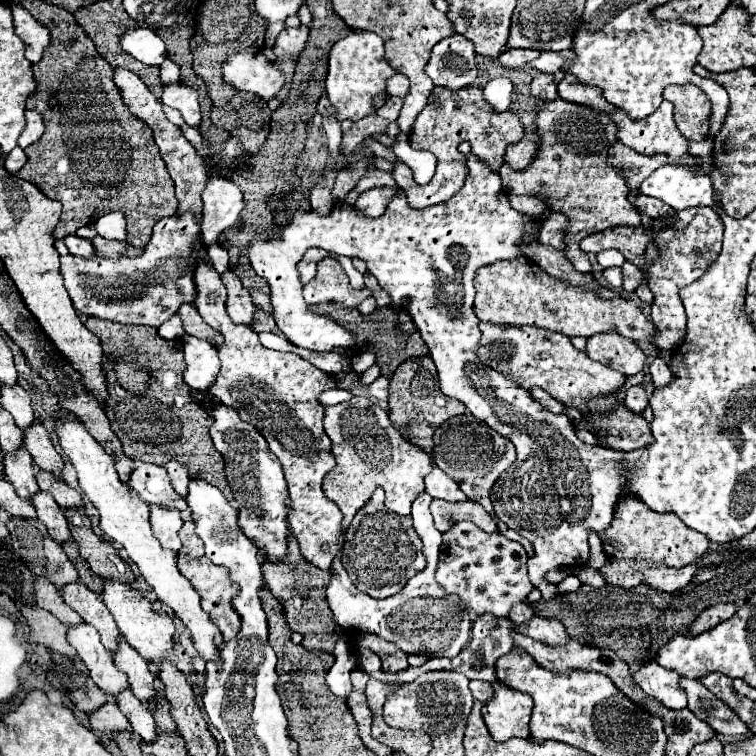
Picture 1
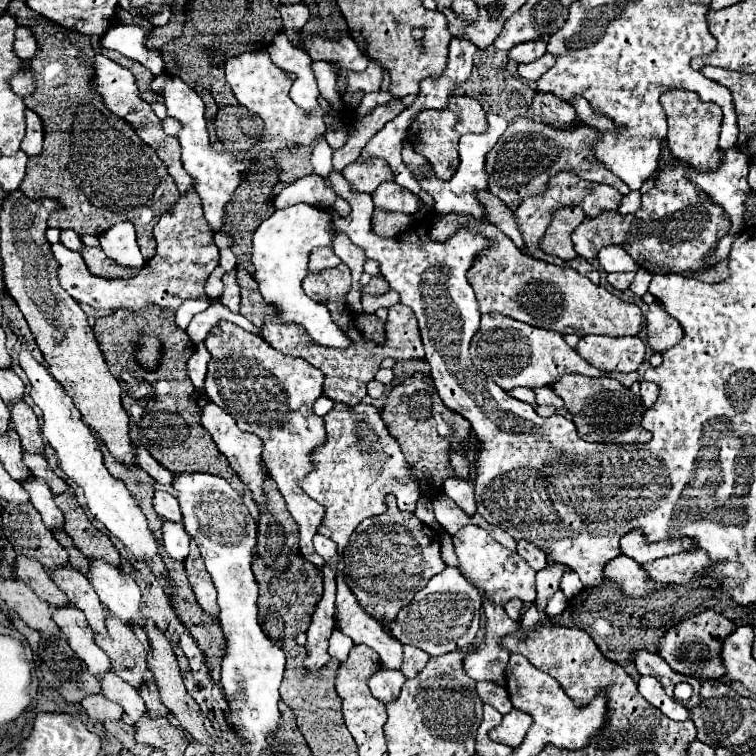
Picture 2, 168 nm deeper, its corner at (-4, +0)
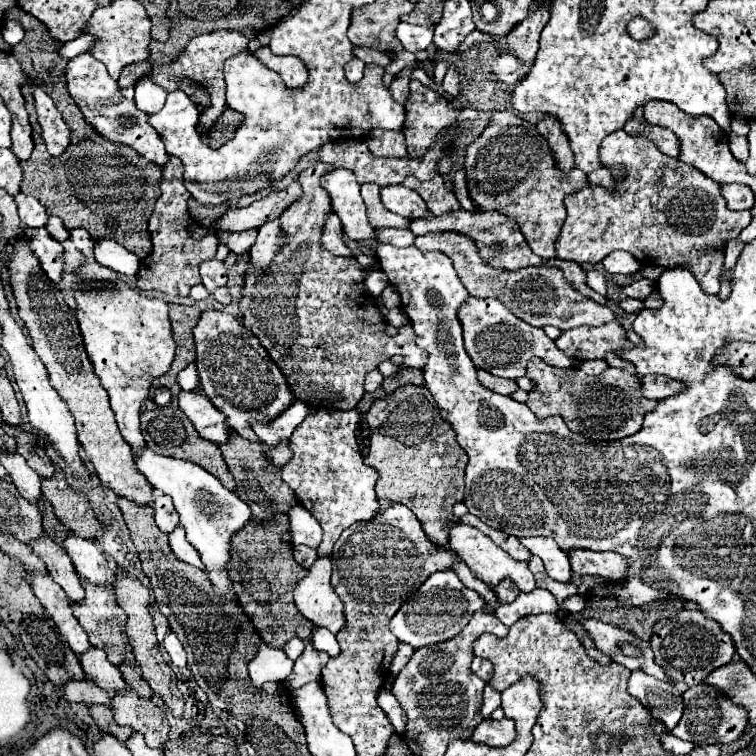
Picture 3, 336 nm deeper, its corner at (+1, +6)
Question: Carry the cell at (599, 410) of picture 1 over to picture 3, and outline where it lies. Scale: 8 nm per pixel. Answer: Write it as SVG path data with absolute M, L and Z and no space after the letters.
M530 359L526 377L532 381L526 405L538 419L560 415L570 431L592 441L616 441L634 435L642 429L644 415L656 409L656 401L644 399L640 377L626 369L608 367L604 373L590 377L574 367L560 369L542 359Z

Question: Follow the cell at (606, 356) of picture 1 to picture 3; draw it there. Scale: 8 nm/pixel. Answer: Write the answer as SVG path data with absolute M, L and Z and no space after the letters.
M612 321L600 327L568 329L554 343L568 357L576 361L586 361L586 359L604 359L608 351L620 353L628 345L628 339L624 327L618 321Z

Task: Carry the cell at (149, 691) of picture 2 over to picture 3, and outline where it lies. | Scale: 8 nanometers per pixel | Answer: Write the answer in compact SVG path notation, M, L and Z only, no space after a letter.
M124 661L124 663L118 665L118 669L120 669L124 681L126 681L132 689L136 689L136 693L138 693L140 697L148 697L148 699L150 699L152 689L150 689L148 683L140 677L140 667L138 667L136 663L132 663L132 661Z

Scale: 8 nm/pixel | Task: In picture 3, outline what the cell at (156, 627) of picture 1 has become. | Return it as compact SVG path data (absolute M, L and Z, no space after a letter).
M68 535L64 541L64 549L82 579L88 579L90 583L96 585L106 585L106 587L112 585L114 569L110 567L106 555L94 541Z

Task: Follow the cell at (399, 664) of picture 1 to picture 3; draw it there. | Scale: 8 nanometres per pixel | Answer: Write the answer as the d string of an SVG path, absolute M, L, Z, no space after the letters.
M318 557L316 563L308 569L308 575L294 587L292 595L298 611L306 619L310 619L316 627L326 627L332 633L338 633L346 627L342 611L344 603L334 593L330 575L330 557Z

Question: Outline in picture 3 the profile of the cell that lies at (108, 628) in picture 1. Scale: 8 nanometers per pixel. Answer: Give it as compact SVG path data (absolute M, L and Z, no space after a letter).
M42 535L40 539L34 539L30 545L32 545L34 553L46 563L48 573L66 591L66 595L72 601L82 601L84 589L82 589L82 583L76 575L76 569L74 569L70 557L66 555L66 551L60 545L56 545L48 535Z

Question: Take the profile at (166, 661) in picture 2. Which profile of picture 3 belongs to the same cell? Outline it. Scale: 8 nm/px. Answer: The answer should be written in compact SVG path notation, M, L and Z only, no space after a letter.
M116 569L116 575L114 575L114 583L112 583L112 589L114 589L114 595L116 595L116 601L118 605L126 611L128 615L128 623L126 623L126 633L128 633L128 641L132 645L132 651L134 651L134 657L142 669L142 677L148 681L150 689L160 693L162 701L172 709L174 717L180 717L182 711L184 711L184 699L182 699L182 693L178 691L176 687L176 675L174 671L170 669L170 665L162 659L162 653L160 653L160 647L158 647L158 641L156 641L156 635L154 635L154 625L152 625L152 615L148 613L148 589L132 575L124 575L122 569Z

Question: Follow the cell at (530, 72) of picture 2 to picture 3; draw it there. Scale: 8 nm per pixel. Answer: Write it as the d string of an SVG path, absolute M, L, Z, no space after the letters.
M506 51L496 59L496 63L492 65L492 73L494 73L494 77L498 79L498 81L502 81L502 83L506 83L508 87L514 87L514 85L518 85L524 77L526 77L526 73L528 73L528 69L530 69L532 65L524 65L524 63L520 63L514 55L508 55Z

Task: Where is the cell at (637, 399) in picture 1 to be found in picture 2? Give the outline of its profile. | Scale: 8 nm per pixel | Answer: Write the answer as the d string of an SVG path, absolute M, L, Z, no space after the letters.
M647 381L641 383L641 399L643 399L645 407L651 407L655 403L657 395L659 395L659 387L655 383L647 383Z

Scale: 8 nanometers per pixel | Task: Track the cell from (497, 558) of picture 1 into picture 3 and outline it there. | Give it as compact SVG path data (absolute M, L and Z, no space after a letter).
M458 523L452 531L450 531L450 547L462 557L462 561L488 585L488 587L496 587L502 579L510 577L520 591L532 591L536 587L534 583L534 575L528 569L528 563L520 563L510 559L510 555L506 555L488 535L484 535L482 531L478 531L472 525L464 525Z

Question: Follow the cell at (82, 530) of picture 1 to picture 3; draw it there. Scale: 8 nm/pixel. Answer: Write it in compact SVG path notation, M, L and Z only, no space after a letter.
M56 469L50 479L42 479L42 495L50 501L62 525L66 525L72 533L86 539L96 539L102 535L100 521L96 519L88 497L74 491L66 483L62 469Z

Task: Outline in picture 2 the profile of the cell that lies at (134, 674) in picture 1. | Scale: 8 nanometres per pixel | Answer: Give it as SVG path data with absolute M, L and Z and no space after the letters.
M107 613L107 631L109 637L95 635L97 645L109 655L113 671L133 687L141 687L147 671L147 653L141 641L135 637L133 629L121 623L117 617Z

